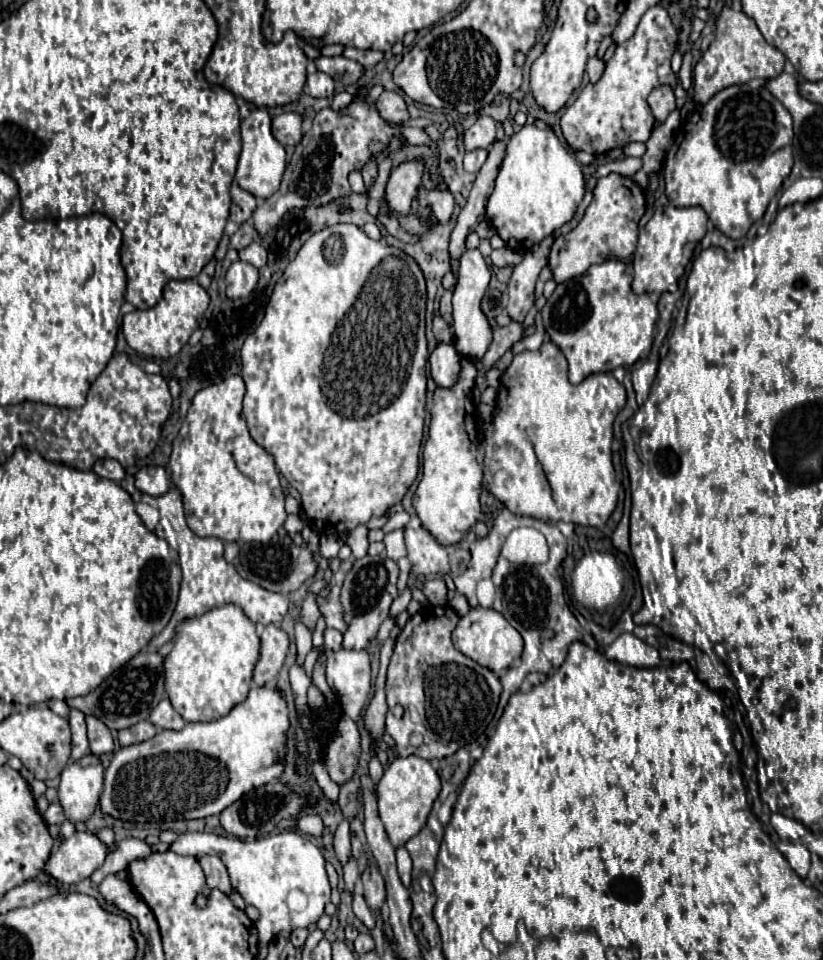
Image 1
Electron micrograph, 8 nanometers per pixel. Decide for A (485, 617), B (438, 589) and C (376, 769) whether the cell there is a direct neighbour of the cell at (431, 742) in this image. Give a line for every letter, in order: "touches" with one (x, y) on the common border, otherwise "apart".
A: touches (461, 651)
B: touches (438, 605)
C: apart

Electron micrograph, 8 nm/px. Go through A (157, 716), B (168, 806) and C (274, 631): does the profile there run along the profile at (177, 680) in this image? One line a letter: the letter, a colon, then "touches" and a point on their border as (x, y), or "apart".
A: touches (175, 709)
B: touches (227, 713)
C: touches (258, 658)

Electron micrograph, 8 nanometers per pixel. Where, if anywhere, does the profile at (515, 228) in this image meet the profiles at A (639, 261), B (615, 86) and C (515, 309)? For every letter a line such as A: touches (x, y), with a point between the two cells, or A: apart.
A: apart
B: touches (563, 140)
C: touches (537, 243)

